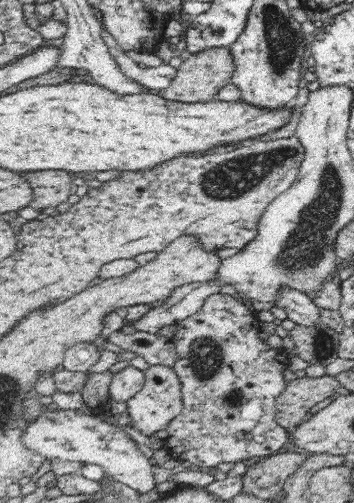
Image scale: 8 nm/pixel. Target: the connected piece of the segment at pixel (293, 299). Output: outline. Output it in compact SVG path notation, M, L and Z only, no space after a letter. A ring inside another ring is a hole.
M282 289L276 305L286 312L286 318L292 320L296 326L312 328L320 323L320 308L308 297L294 289Z

